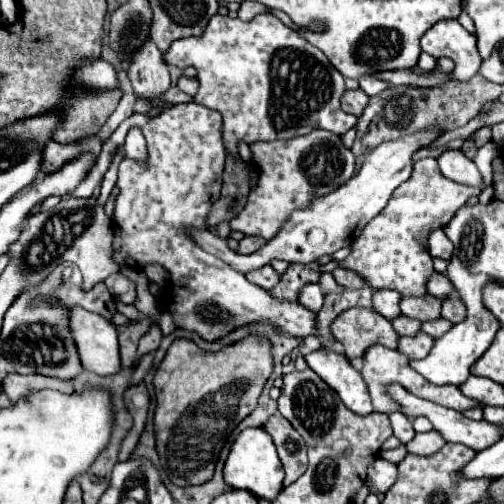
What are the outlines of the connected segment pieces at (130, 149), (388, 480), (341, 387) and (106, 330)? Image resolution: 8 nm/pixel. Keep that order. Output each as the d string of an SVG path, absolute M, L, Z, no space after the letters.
M132 127L126 135L126 143L124 143L124 151L126 151L126 157L130 159L146 159L146 139L140 131L140 127Z
M378 457L378 459L368 467L368 477L372 479L372 483L374 483L376 489L380 489L382 493L386 493L386 491L394 485L394 481L396 481L396 477L398 477L398 467L396 467L394 463Z
M318 349L308 353L304 359L308 367L340 395L348 409L352 409L358 415L368 415L374 411L360 371L346 359L344 353Z
M68 307L70 333L78 347L78 357L84 369L96 375L114 375L120 371L120 355L116 327L102 315L84 307Z

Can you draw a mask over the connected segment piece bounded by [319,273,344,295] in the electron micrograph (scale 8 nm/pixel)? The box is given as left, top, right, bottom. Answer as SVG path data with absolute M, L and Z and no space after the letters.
M323 273L320 277L319 284L325 295L326 293L340 292L344 289L342 286L335 283L332 273Z

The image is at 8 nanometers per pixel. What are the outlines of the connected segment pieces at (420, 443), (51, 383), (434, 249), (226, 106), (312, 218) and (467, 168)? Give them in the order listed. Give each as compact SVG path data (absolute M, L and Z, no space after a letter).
M428 431L428 433L416 433L414 439L406 443L406 449L408 453L416 453L416 455L432 455L440 451L444 443L446 441L442 439L442 435L438 435L438 431Z
M10 373L10 375L6 375L6 379L2 383L2 391L10 397L12 403L16 403L28 391L36 391L36 389L58 389L62 393L72 393L72 385L68 381L38 375L38 373L30 373L30 375Z
M436 229L430 233L428 237L428 251L432 257L442 257L442 259L450 259L452 255L452 243L446 237L446 233L442 229Z
M216 13L200 37L174 41L166 51L166 63L176 65L180 69L188 65L196 67L200 89L194 95L194 101L222 113L224 145L234 153L236 153L236 143L240 139L246 143L290 139L304 135L310 129L328 129L332 133L344 135L358 121L354 115L348 115L340 109L340 97L344 93L344 77L338 75L334 67L330 67L330 61L326 59L326 55L322 55L322 51L314 49L314 45L310 45L304 37L300 37L294 29L286 27L280 19L276 19L270 13L256 15L252 21L240 21Z
M420 131L396 141L386 141L378 145L366 159L362 169L350 179L350 183L344 183L330 195L322 199L314 199L308 209L294 211L290 219L284 223L280 233L266 243L260 251L254 251L250 255L238 255L232 251L226 243L226 239L220 239L212 235L210 231L190 231L196 243L208 251L210 255L226 261L230 267L234 267L240 273L258 269L266 265L270 259L284 259L286 263L312 263L314 259L322 255L332 255L340 247L350 245L360 231L366 227L366 223L376 217L392 197L394 189L404 183L412 173L412 153L434 143L442 131Z
M444 151L438 157L438 165L440 165L442 173L456 183L462 183L468 187L480 187L480 189L484 187L484 179L482 179L478 167L474 165L474 161L468 159L466 155L462 155L460 151Z

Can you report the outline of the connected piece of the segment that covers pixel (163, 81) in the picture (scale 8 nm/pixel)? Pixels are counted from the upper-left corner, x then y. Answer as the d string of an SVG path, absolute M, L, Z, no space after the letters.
M146 39L146 43L134 51L134 59L126 63L126 73L138 97L146 97L152 99L154 105L162 105L158 95L168 91L170 73L168 65L162 59L162 53L158 47L154 47L152 39Z

